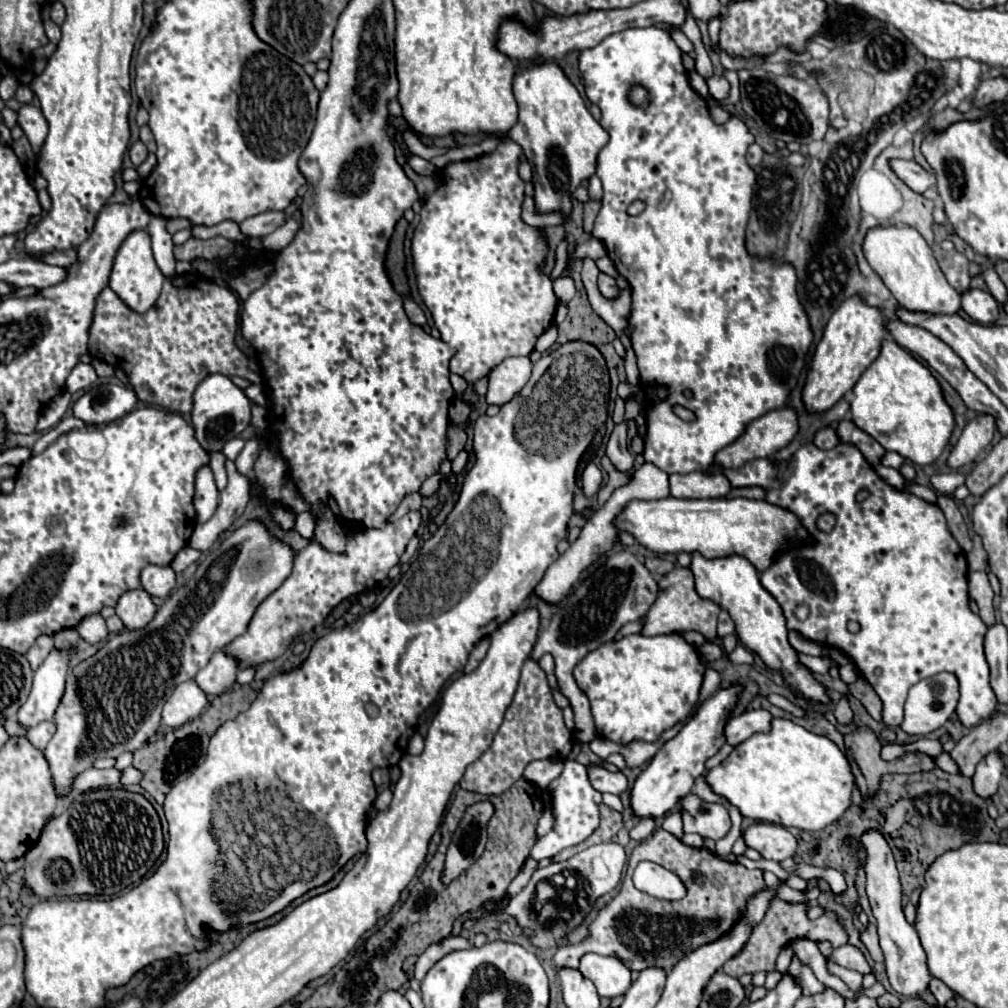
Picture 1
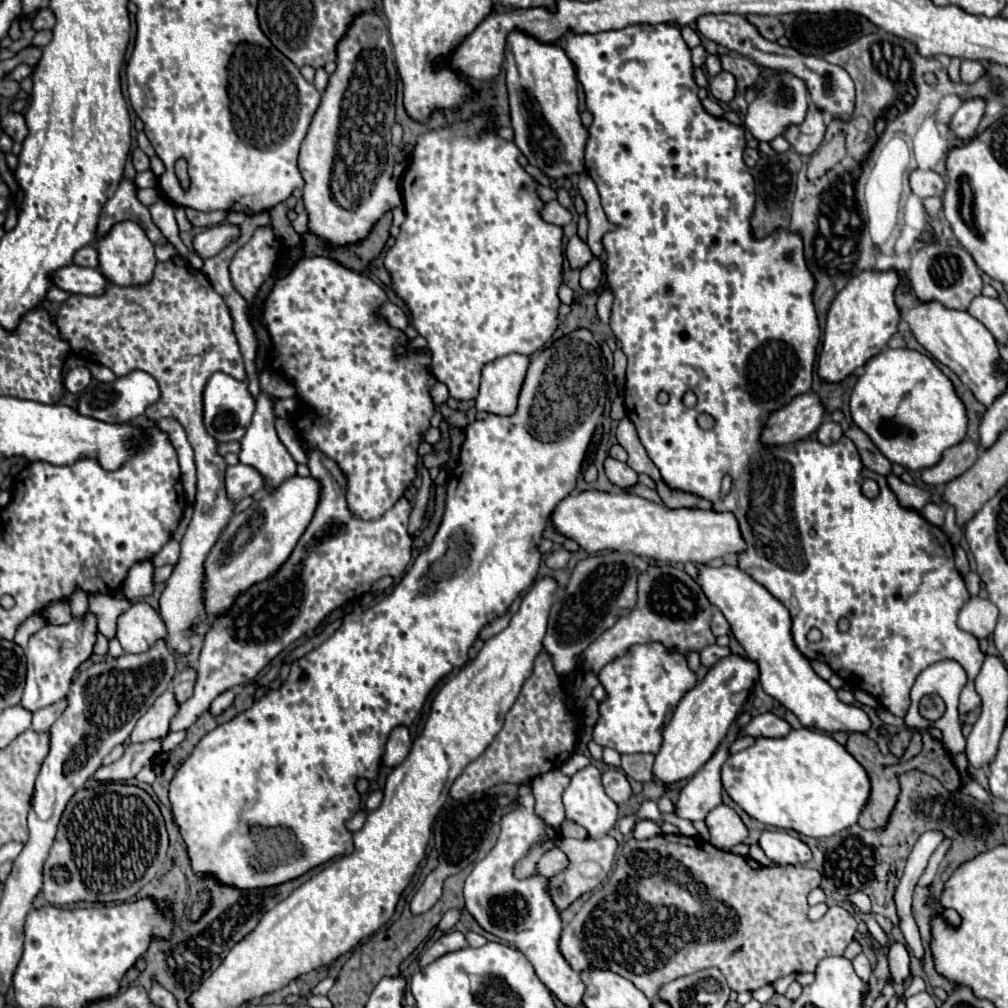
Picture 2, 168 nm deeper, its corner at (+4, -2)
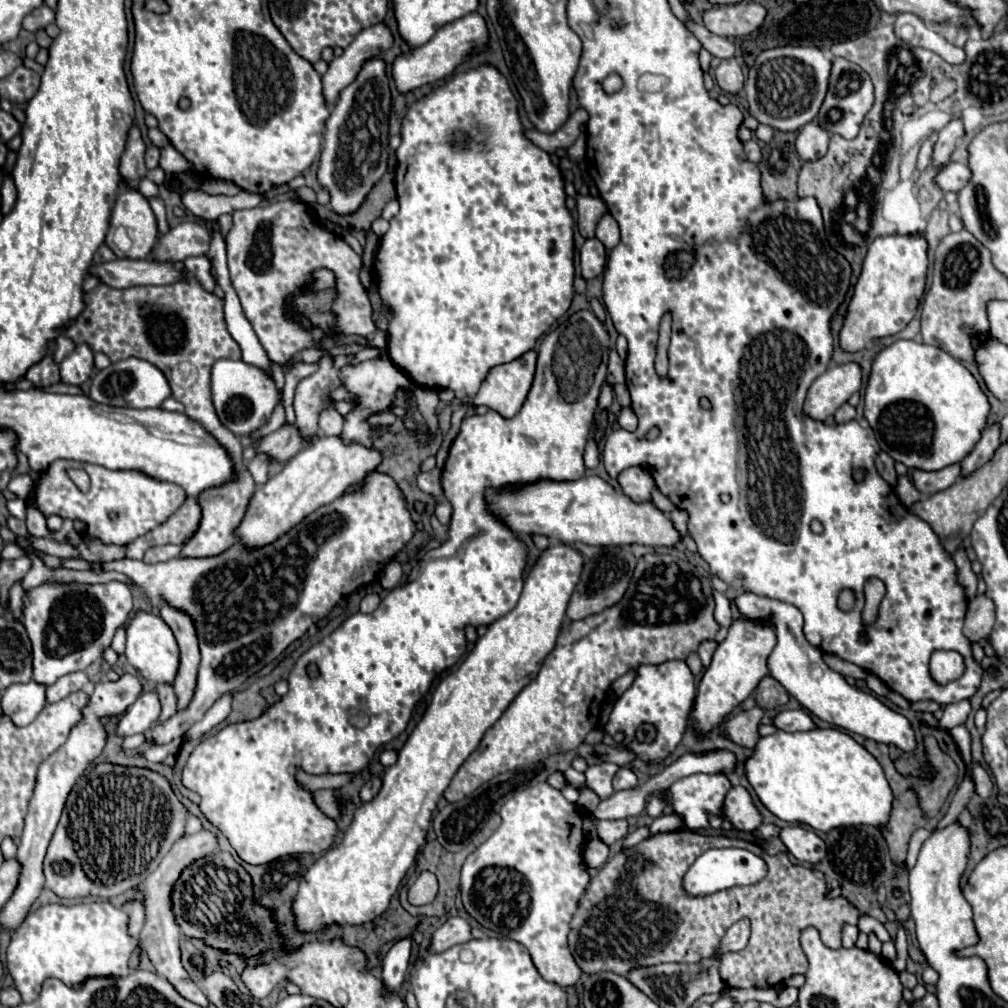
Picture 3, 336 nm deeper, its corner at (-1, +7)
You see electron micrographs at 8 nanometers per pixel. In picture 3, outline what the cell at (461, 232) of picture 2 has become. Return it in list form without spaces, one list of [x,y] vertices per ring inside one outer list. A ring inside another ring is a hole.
[[[480,66],[464,74],[456,74],[446,86],[438,88],[430,96],[418,100],[410,106],[402,120],[402,144],[396,150],[398,170],[396,170],[396,194],[400,202],[400,212],[390,220],[390,230],[382,236],[374,270],[380,286],[380,294],[388,308],[394,310],[394,318],[388,324],[388,354],[396,366],[400,366],[410,378],[422,388],[450,388],[460,400],[474,398],[480,382],[484,380],[488,368],[504,364],[532,350],[536,340],[546,334],[552,324],[564,316],[570,308],[574,296],[574,232],[572,216],[564,204],[566,192],[560,170],[550,162],[550,156],[534,146],[522,134],[522,124],[518,116],[518,104],[508,88],[506,78],[492,66]]]

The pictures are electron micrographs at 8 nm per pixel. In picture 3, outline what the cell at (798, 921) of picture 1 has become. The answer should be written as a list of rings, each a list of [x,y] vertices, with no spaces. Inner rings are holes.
[[[676,830],[676,832],[662,832],[648,836],[640,844],[620,850],[614,854],[612,860],[604,864],[604,868],[590,880],[590,886],[586,888],[584,896],[580,898],[578,910],[572,918],[572,930],[568,934],[568,944],[572,950],[572,956],[576,964],[582,968],[582,972],[616,972],[626,976],[634,968],[644,966],[656,966],[664,962],[700,962],[702,958],[708,958],[714,954],[716,946],[720,944],[726,930],[738,922],[742,916],[750,920],[752,924],[752,936],[744,950],[734,954],[724,954],[722,958],[722,980],[732,988],[768,988],[774,986],[794,974],[804,974],[808,970],[806,954],[800,946],[800,932],[806,928],[816,928],[820,932],[820,940],[828,948],[840,948],[842,946],[842,928],[844,924],[858,924],[860,912],[858,908],[846,900],[840,898],[824,898],[826,894],[826,882],[824,874],[812,866],[792,864],[786,852],[770,856],[766,854],[758,844],[738,840],[738,838],[726,838],[726,836],[706,836],[690,830]],[[710,848],[746,848],[760,856],[766,866],[768,874],[764,880],[752,884],[752,886],[738,886],[738,888],[726,888],[714,894],[706,896],[690,896],[682,880],[688,872],[688,868],[694,864],[694,860]]]

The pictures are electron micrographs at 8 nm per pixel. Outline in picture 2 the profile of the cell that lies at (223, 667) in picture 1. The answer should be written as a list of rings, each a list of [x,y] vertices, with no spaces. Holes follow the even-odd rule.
[[[185,667],[183,671],[179,671],[171,679],[171,691],[175,693],[175,701],[179,701],[179,703],[187,701],[191,697],[191,693],[193,693],[193,685],[195,685],[195,669]]]

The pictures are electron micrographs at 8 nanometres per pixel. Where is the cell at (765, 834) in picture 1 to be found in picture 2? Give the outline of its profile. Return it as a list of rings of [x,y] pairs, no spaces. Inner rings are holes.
[[[763,831],[759,845],[765,851],[765,855],[775,863],[805,865],[813,857],[807,843],[785,831]]]

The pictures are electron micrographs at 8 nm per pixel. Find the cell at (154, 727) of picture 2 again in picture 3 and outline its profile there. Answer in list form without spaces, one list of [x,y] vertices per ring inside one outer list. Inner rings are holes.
[[[144,692],[128,712],[124,712],[118,720],[118,734],[130,736],[130,734],[144,734],[150,730],[154,720],[160,716],[160,698],[156,692]]]

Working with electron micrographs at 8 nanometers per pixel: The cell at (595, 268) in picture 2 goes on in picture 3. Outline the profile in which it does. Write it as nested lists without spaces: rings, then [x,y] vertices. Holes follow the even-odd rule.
[[[590,238],[584,242],[584,246],[580,250],[580,266],[582,266],[582,276],[586,280],[596,278],[604,272],[606,248],[598,238]]]

